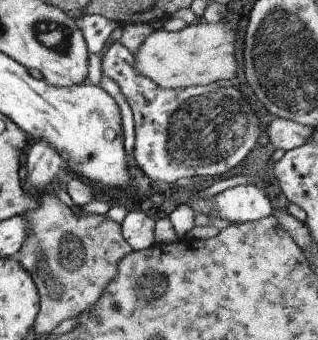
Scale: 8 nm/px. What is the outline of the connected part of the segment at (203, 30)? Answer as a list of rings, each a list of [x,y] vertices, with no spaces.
[[[226,19],[225,22],[208,23],[195,21],[180,31],[169,32],[157,28],[151,32],[139,50],[134,52],[135,72],[151,78],[157,86],[163,88],[183,88],[199,85],[215,84],[219,80],[229,80],[237,72],[235,59],[237,28],[235,19]]]

